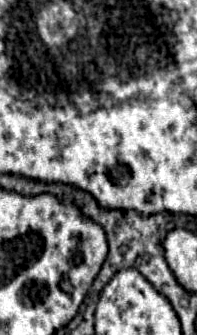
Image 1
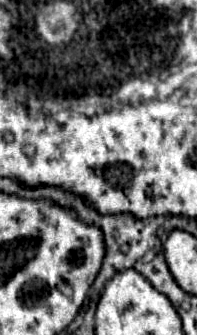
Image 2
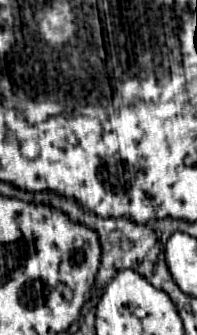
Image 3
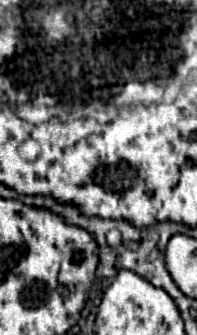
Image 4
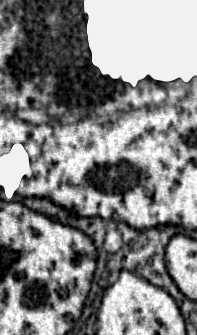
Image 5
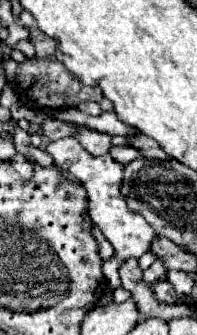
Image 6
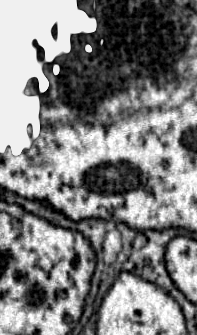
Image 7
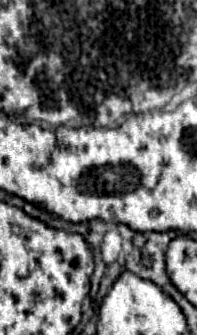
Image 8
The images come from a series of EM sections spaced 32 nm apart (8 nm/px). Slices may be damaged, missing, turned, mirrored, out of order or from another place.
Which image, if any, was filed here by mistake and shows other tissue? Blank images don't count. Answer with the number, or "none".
6

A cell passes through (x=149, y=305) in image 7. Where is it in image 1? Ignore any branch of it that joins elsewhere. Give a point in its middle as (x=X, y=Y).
(x=137, y=332)

